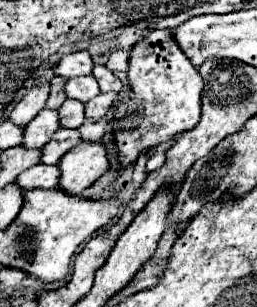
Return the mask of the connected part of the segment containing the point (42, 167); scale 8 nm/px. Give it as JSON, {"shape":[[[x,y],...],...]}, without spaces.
{"shape":[[[36,164],[28,170],[24,170],[16,184],[22,186],[22,190],[34,190],[34,188],[54,188],[60,182],[60,170],[58,166],[48,164]]]}

